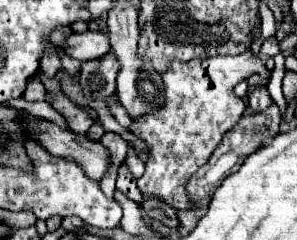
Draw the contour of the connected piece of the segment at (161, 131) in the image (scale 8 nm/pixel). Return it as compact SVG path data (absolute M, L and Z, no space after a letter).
M251 51L241 55L213 57L207 61L173 61L171 69L163 75L165 107L145 115L145 119L133 121L129 127L129 131L141 137L151 149L145 163L145 173L137 181L141 193L155 195L175 209L189 207L189 197L185 193L187 179L201 167L201 163L207 163L223 133L229 131L245 111L245 103L235 97L233 87L249 75L259 74L263 78L270 78L271 73Z

